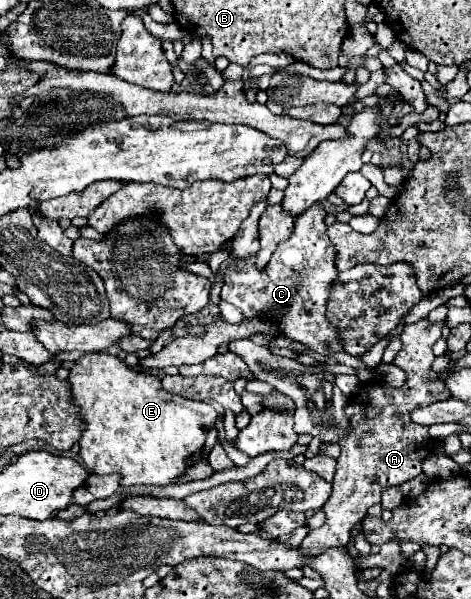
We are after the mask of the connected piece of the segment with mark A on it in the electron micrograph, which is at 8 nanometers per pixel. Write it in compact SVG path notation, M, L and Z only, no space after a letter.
M425 318L415 322L415 324L407 324L403 334L401 334L401 342L403 342L403 348L401 352L395 356L393 364L397 368L401 368L405 374L407 374L407 380L401 388L391 388L387 382L383 380L371 380L371 382L365 382L359 390L357 396L353 396L349 400L349 404L345 406L345 414L349 414L349 434L345 438L341 438L339 446L341 446L341 456L337 458L337 472L335 472L335 480L333 480L333 494L329 498L329 502L323 506L325 514L327 514L327 520L321 528L309 532L303 540L303 550L311 552L311 554L317 554L321 552L323 548L331 548L331 546L345 546L351 538L351 528L361 522L361 518L365 518L367 514L367 508L381 502L381 494L383 490L391 488L391 486L401 486L403 482L423 474L423 460L433 452L433 446L437 444L425 426L417 426L409 414L415 410L415 408L423 408L425 406L425 374L435 374L431 370L431 364L433 364L433 352L431 352L431 346L441 338L441 326L443 322L439 324L429 324Z

